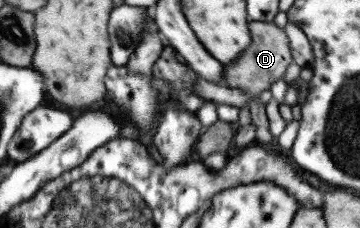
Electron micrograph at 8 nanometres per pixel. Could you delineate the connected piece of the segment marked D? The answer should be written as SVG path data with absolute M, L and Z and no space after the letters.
M249 21L248 28L251 38L248 46L232 62L223 65L222 76L223 84L226 87L239 88L245 92L246 96L253 97L262 90L268 89L275 80L282 79L286 66L292 60L292 54L283 29L276 26L272 21Z

